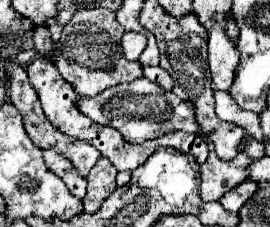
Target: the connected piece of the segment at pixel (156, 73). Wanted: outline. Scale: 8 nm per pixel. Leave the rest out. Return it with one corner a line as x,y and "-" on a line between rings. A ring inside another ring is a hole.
144,66
144,76
148,80
156,82
158,86
162,86
164,90
172,90
174,80
172,80
172,76
164,68
160,68
160,66

